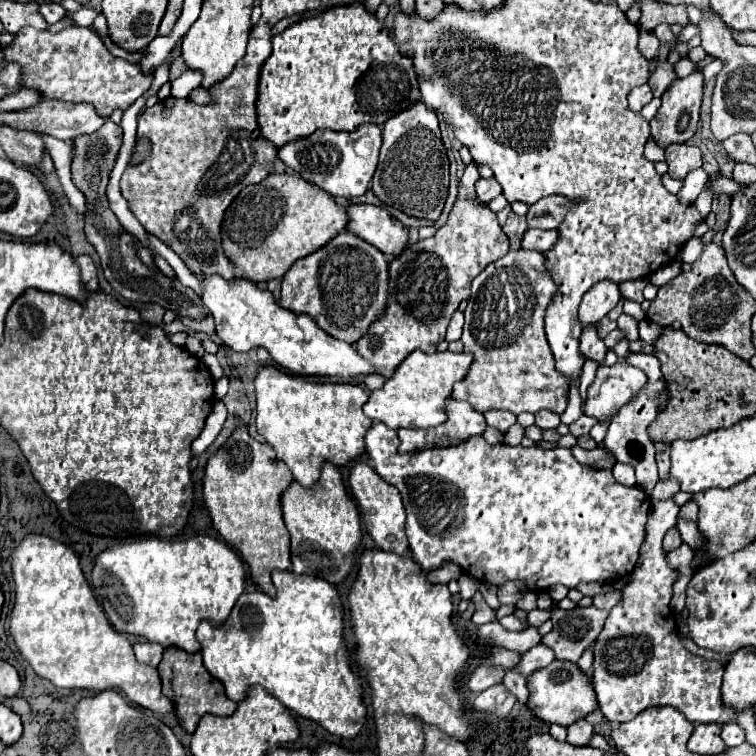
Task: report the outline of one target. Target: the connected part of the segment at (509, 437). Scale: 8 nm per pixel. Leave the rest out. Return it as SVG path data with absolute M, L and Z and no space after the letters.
M520 424L510 426L510 430L504 434L504 442L510 444L510 446L518 446L522 438L524 438L524 428Z

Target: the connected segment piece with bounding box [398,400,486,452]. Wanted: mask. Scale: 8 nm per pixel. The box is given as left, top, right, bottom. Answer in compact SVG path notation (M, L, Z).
M448 402L448 422L430 430L400 428L400 452L418 452L424 448L456 446L472 436L482 436L486 430L484 416L478 414L468 402Z

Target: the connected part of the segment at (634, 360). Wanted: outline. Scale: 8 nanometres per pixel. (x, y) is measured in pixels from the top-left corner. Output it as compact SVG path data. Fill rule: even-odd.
M630 352L628 358L626 358L628 364L640 368L644 374L648 374L648 382L646 386L628 402L624 404L616 416L612 418L610 422L610 428L608 428L608 434L604 438L604 444L610 452L614 452L616 460L618 462L624 462L624 464L630 464L634 470L636 470L636 478L638 478L638 486L642 490L646 490L648 494L652 492L652 488L656 486L658 482L658 468L656 468L656 460L654 460L654 444L650 442L648 438L648 424L654 422L656 414L658 414L658 394L662 392L664 388L664 378L662 378L662 372L660 372L660 362L656 356L650 356L650 354L634 354Z

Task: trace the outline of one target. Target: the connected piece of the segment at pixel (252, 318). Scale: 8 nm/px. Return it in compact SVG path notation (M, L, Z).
M198 274L198 280L204 290L202 302L214 316L216 336L222 340L222 346L228 346L234 352L248 352L262 346L270 352L276 364L294 376L330 376L352 382L354 378L358 380L376 372L376 368L366 362L354 346L330 338L310 316L296 316L290 310L284 310L268 290L260 290L248 280L226 282L224 278L204 278L202 274Z

